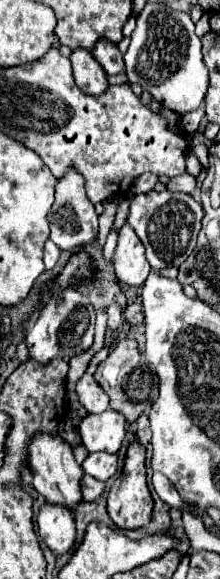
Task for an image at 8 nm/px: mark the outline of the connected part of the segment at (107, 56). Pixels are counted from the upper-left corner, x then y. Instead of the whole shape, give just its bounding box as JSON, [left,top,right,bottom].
[92,41,124,75]

